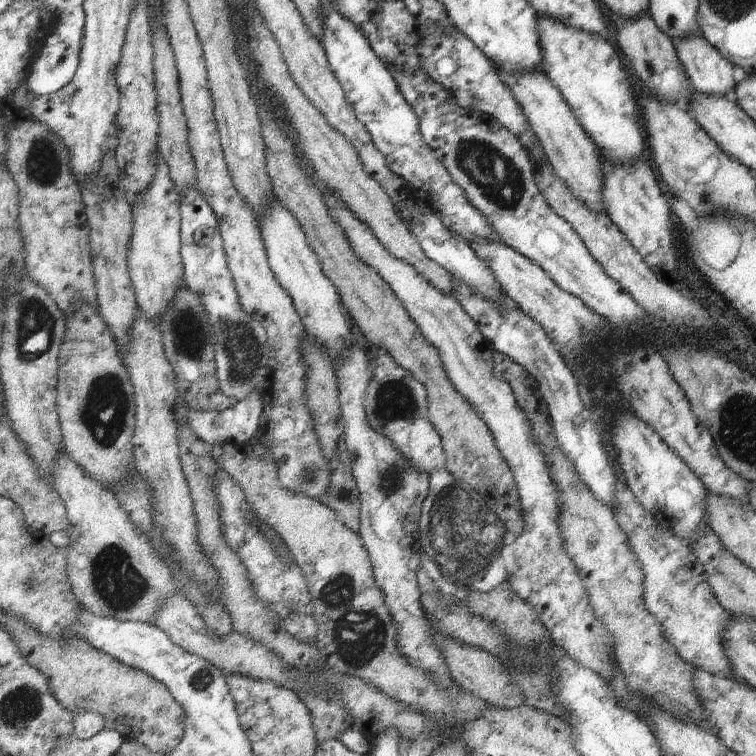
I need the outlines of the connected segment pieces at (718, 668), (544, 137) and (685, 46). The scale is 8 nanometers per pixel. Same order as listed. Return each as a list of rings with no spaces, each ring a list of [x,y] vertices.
[[[618,483],[613,506],[616,523],[631,544],[636,560],[641,563],[646,609],[662,624],[670,644],[691,666],[702,668],[712,676],[746,684],[746,680],[736,674],[724,650],[724,628],[728,628],[731,615],[717,602],[708,585],[708,576],[694,552],[667,528],[666,522],[658,521],[652,513],[646,512],[625,485]]]
[[[500,68],[496,70],[500,80],[508,86],[512,96],[520,104],[522,113],[528,118],[528,126],[532,128],[532,133],[536,134],[536,139],[558,180],[570,188],[572,196],[582,202],[584,208],[596,214],[604,214],[604,168],[600,164],[601,153],[590,136],[584,132],[584,128],[576,122],[572,110],[560,96],[560,92],[543,72],[534,70],[526,74],[506,74],[500,72]]]
[[[704,36],[673,39],[676,55],[694,90],[704,96],[734,96],[734,65],[723,58]]]

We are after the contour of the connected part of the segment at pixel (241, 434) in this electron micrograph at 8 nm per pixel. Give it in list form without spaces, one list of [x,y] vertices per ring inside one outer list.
[[[250,392],[247,398],[227,411],[188,412],[188,427],[203,442],[215,446],[218,442],[248,442],[257,435],[264,393]]]

